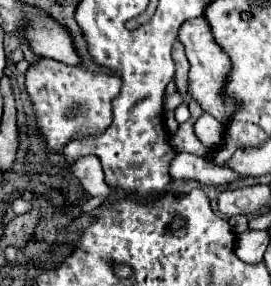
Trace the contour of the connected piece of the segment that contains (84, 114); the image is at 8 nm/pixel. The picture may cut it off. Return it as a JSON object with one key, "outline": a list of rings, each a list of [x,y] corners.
{"outline":[[[43,58],[27,70],[27,92],[33,100],[47,148],[59,150],[77,134],[97,134],[111,124],[111,102],[121,92],[121,78],[115,74],[85,72],[77,66]]]}

